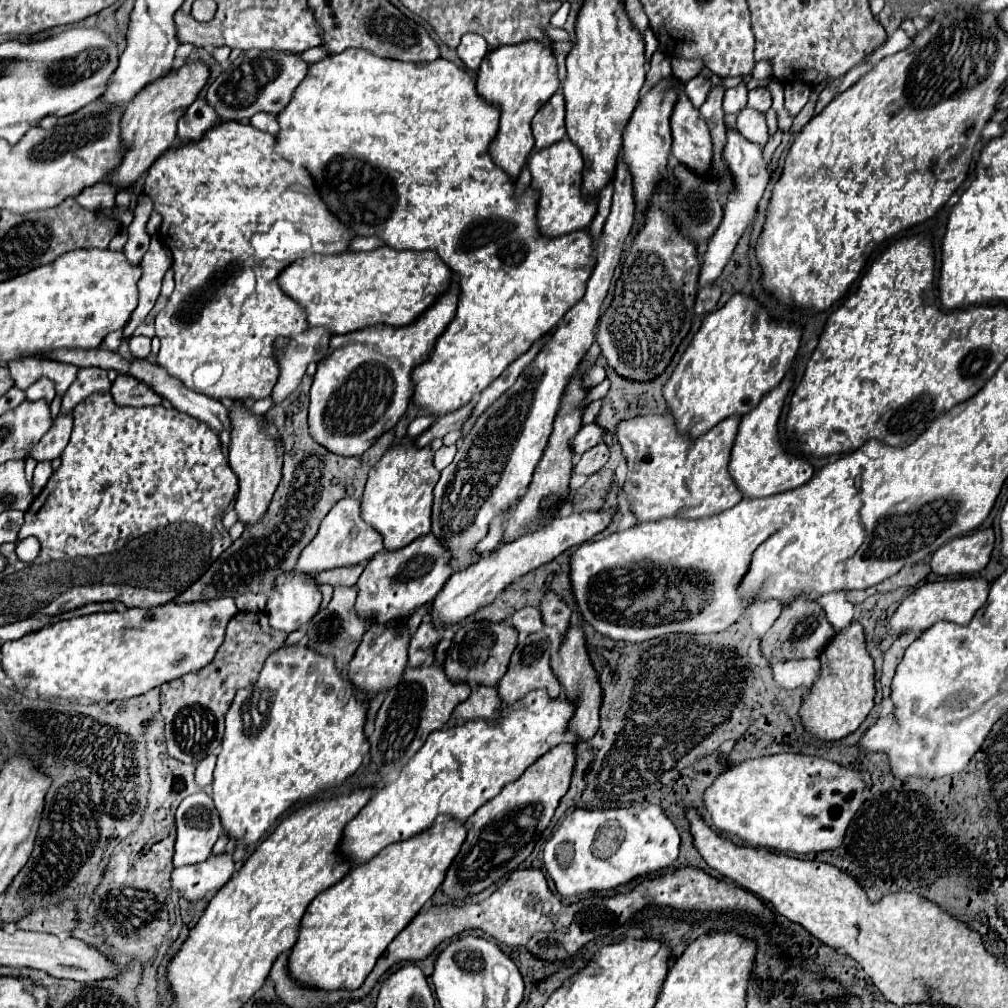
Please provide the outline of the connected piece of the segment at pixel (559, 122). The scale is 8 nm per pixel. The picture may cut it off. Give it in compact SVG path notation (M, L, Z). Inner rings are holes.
M557 90L547 104L539 108L533 122L533 136L535 136L535 150L547 148L559 140L563 140L565 134L565 102L561 90Z

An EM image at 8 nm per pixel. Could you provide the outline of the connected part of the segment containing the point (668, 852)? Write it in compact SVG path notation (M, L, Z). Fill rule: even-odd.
M647 804L643 808L631 806L615 810L577 808L563 820L559 830L545 844L543 864L561 896L577 896L625 886L639 876L673 866L677 858L679 832L675 824L659 806Z

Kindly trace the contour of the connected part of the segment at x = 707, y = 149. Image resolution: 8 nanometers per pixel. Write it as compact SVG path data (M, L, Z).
M681 82L675 84L675 92L677 102L671 114L671 130L673 130L671 154L677 162L683 162L697 174L707 174L713 156L713 142L709 136L709 128L689 102Z

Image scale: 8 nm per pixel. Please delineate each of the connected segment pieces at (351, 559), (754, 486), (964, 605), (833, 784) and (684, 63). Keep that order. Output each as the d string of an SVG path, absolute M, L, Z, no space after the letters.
M343 498L329 510L329 514L321 522L317 536L301 552L299 562L295 566L295 572L317 574L317 572L323 572L323 570L355 566L355 564L367 562L371 556L375 556L377 552L383 550L383 540L381 540L379 532L363 522L363 518L359 516L359 506L361 506L359 500Z
M787 374L781 386L771 390L763 398L763 402L759 402L759 406L751 410L751 414L745 414L739 422L739 432L729 460L729 474L737 490L743 494L743 498L763 498L763 496L787 492L797 486L803 486L813 476L813 466L807 460L783 452L777 438L777 420L781 416L781 408L789 388L791 388L791 374Z
M957 578L957 580L923 584L899 604L899 608L889 620L889 626L895 634L907 634L907 632L923 634L939 620L967 624L973 618L973 614L985 604L987 594L989 594L989 582L983 578Z
M773 754L743 760L741 764L721 772L703 792L703 806L711 814L713 826L719 832L739 836L747 846L807 854L831 850L843 842L853 814L863 804L863 788L865 784L857 772L825 758L805 754Z
M673 58L671 66L673 66L673 74L685 84L685 82L689 82L691 78L695 78L699 74L699 70L703 68L703 60L679 60L679 58Z

